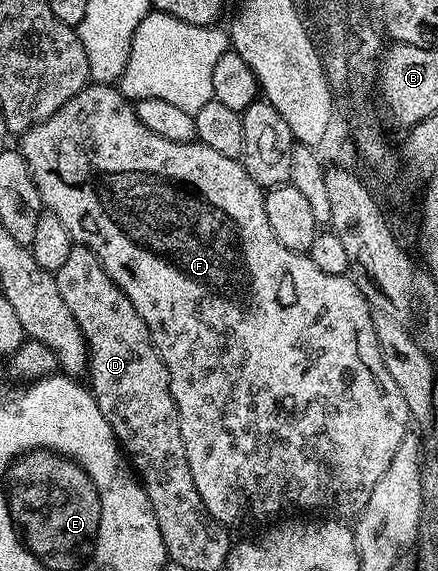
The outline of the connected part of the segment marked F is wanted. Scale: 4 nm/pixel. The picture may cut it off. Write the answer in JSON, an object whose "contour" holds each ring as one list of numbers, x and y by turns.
{"contour":[[89,83,85,85,82,91,78,91,78,95,74,95,69,101,62,103,62,107,58,111,54,111,54,115,50,115,50,119,27,129,19,138,19,141,18,151,28,160,28,170,32,172,32,178,40,192,41,206,61,220,62,225,76,245,86,246,96,256,98,263,106,271,106,275,110,275,110,279,123,291,126,299,130,299,130,303,134,303,138,315,142,315,142,319,152,336,154,347,168,372,168,386,172,392,174,403,178,407,182,443,186,451,186,459,190,463,190,475,194,479,194,487,198,491,198,495,202,495,202,503,208,514,225,527,233,527,232,525,238,524,243,517,268,517,271,513,284,513,287,509,309,509,312,512,309,514,331,515,336,519,359,517,360,512,364,510,366,503,370,500,370,491,374,491,378,479,382,479,386,467,390,467,390,459,394,459,394,451,398,451,398,443,402,443,402,439,410,432,410,425,408,425,410,414,408,404,398,387,398,383,394,383,394,379,390,379,390,371,386,371,386,363,380,354,378,339,372,322,373,312,355,280,348,275,343,277,326,275,326,271,314,267,314,263,308,258,307,253,295,253,286,247,282,247,282,243,278,243,278,235,274,235,274,230,270,227,270,219,266,219,265,190,261,189,258,183,254,183,254,179,250,179,250,175,246,175,246,167,242,162,230,155,218,155,218,151,214,151,214,147,206,147,197,140,187,143,174,143,170,139,162,139,158,135,154,135,154,131,150,131,150,127,146,127,146,123,142,123,142,119,138,119,135,104,125,97,115,84]]}

